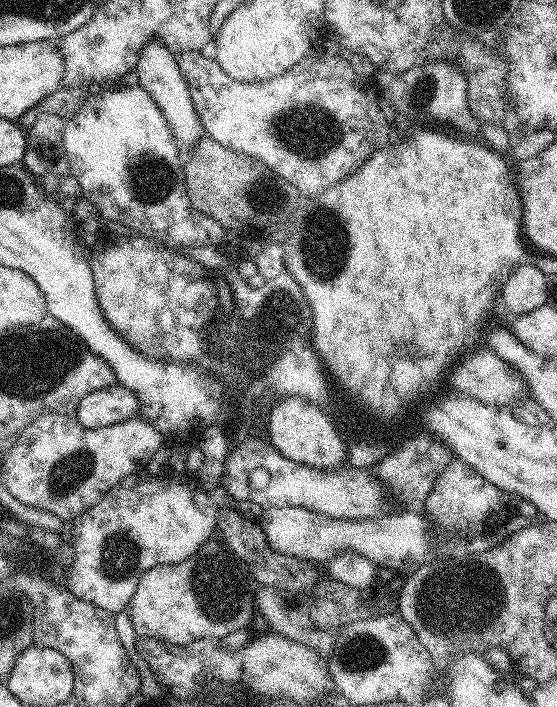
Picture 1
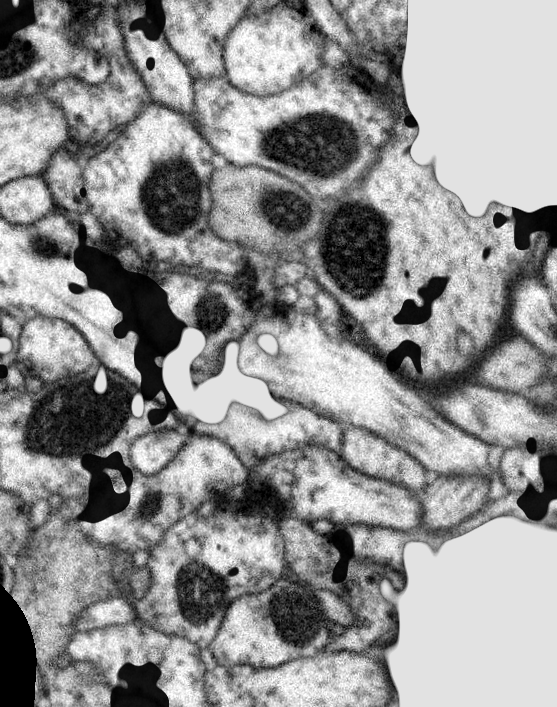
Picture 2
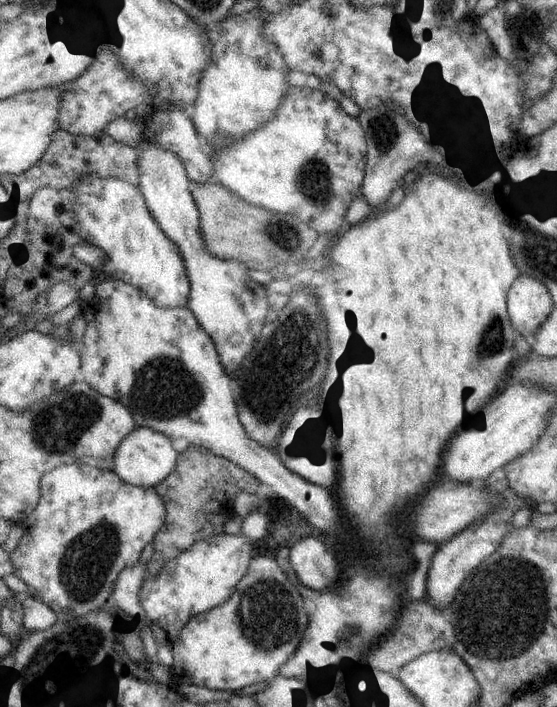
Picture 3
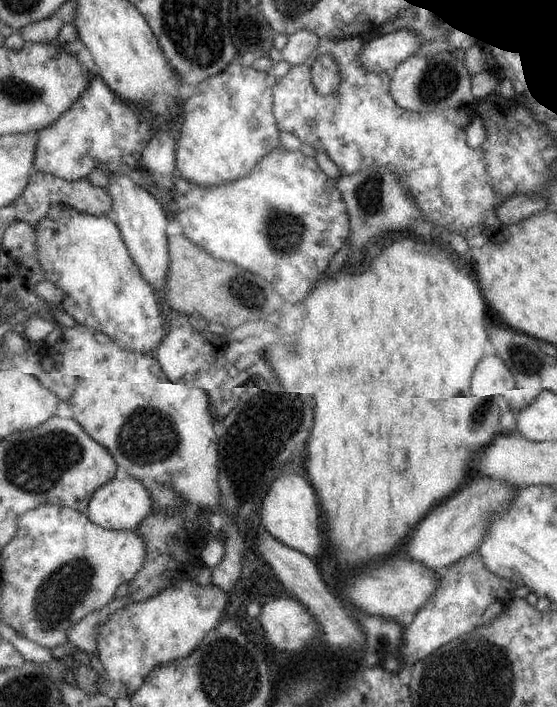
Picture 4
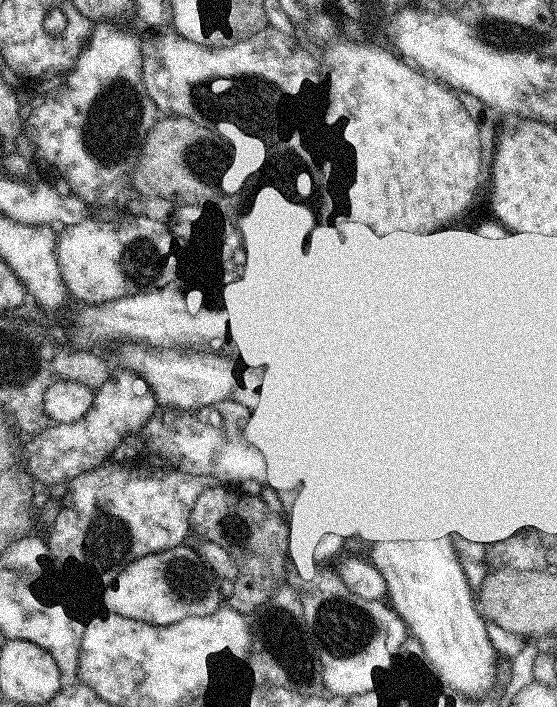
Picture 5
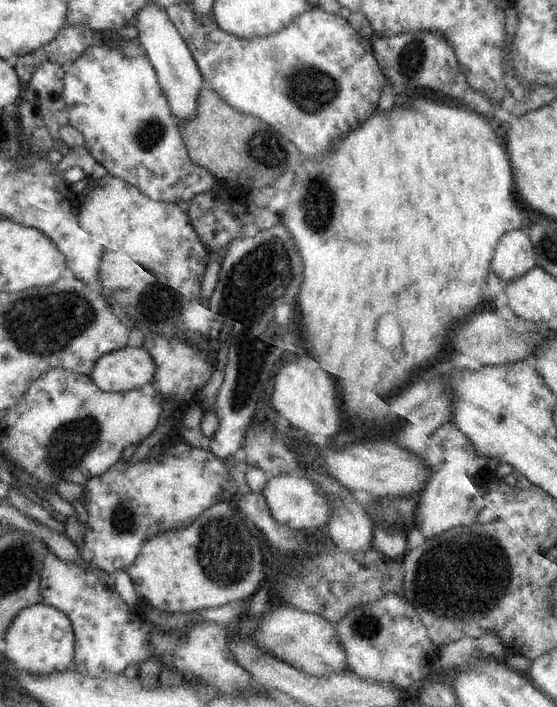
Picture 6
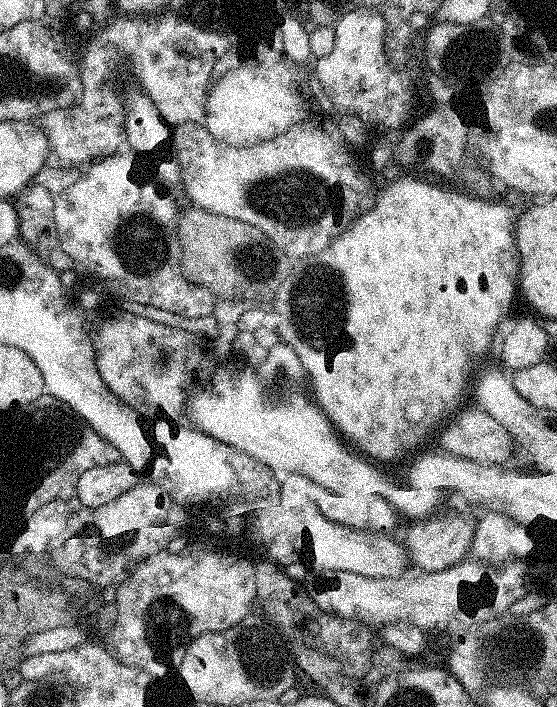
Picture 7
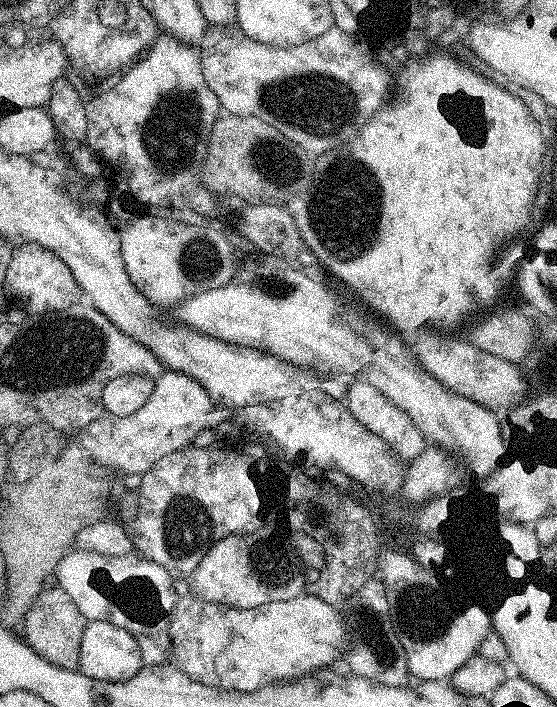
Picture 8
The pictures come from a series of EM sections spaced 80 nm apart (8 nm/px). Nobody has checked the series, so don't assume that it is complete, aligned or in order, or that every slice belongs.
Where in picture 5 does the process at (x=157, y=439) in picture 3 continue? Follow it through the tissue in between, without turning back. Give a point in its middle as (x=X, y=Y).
(x=65, y=402)

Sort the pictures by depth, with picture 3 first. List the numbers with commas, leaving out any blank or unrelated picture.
3, 4, 6, 1, 7, 2, 8, 5

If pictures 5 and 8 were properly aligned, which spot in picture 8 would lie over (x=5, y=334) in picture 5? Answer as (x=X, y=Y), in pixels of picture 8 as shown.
(x=64, y=327)

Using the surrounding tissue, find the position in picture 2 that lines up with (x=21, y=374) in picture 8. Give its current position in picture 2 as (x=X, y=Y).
(x=46, y=443)

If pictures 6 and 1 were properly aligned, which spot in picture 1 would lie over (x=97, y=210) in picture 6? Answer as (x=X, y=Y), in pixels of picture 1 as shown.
(x=107, y=264)

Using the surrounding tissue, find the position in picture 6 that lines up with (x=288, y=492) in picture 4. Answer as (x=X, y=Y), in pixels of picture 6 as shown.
(x=299, y=370)

